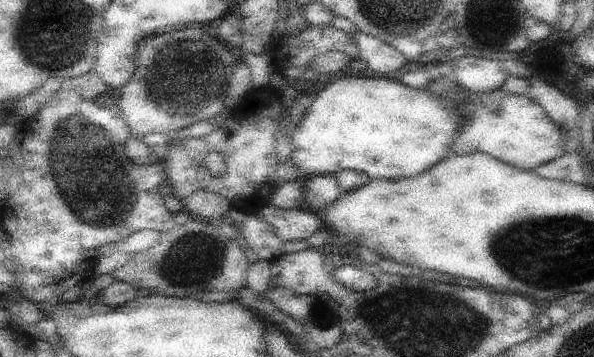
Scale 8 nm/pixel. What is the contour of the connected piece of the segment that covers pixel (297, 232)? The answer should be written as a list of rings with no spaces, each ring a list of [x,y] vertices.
[[[267,203],[258,213],[275,228],[284,242],[309,239],[313,233],[324,227],[322,216],[306,207],[282,210]]]

